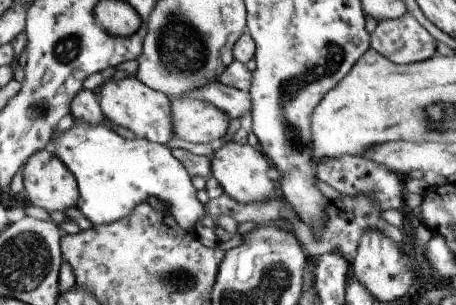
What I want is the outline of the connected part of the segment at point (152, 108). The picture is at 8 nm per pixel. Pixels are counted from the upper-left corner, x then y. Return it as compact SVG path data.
M135 75L123 80L110 79L100 89L99 98L106 119L127 128L135 137L163 145L173 137L177 138L173 100L167 94L146 86Z

